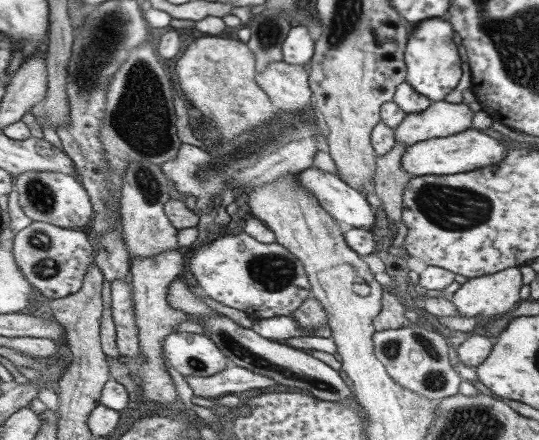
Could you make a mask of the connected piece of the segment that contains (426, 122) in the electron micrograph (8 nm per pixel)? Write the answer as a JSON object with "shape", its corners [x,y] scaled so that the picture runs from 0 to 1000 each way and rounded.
{"shape":[[[824,227],[800,232],[798,241],[774,259],[750,259],[744,277],[733,286],[731,295],[731,323],[751,325],[751,332],[763,332],[766,325],[777,320],[833,309],[848,305],[874,291],[874,273],[881,241],[855,236],[833,236]]]}

